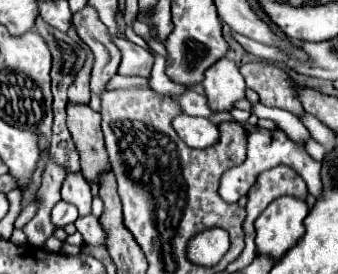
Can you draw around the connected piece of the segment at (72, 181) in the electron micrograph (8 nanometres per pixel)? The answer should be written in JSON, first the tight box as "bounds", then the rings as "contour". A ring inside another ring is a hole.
{"bounds":[60,172,92,216],"contour":[[[80,172],[68,174],[60,192],[62,192],[64,202],[70,202],[70,204],[74,204],[78,208],[80,216],[88,216],[92,212],[90,210],[92,192],[90,192],[90,186],[88,186],[88,182],[84,180],[84,176]]]}

